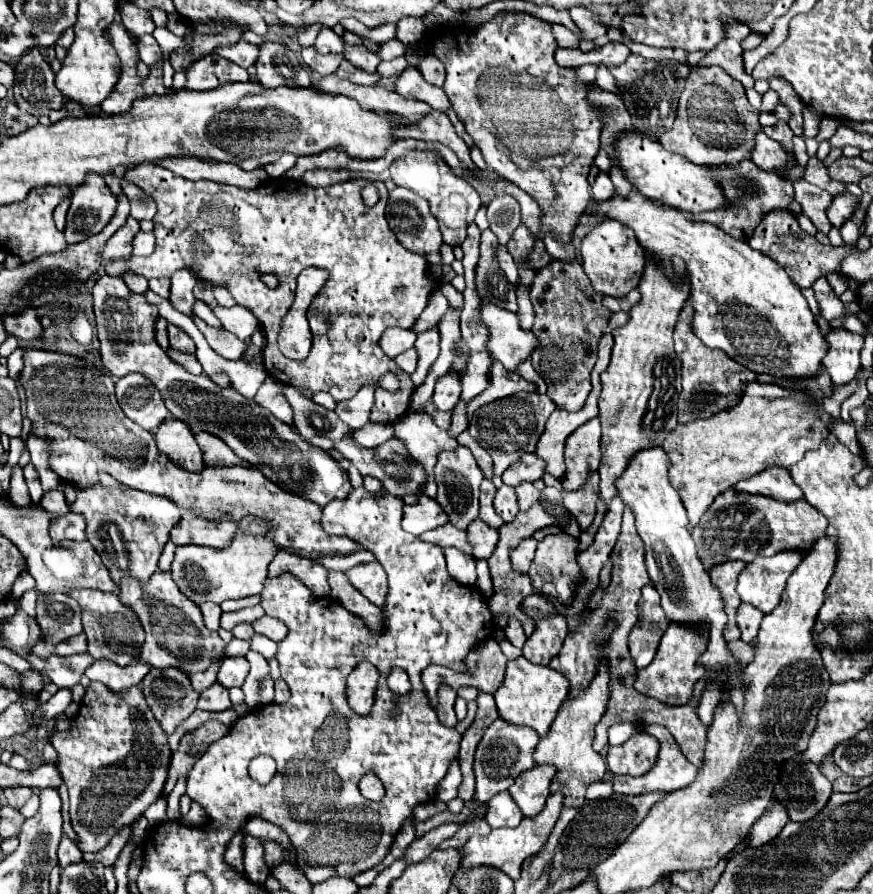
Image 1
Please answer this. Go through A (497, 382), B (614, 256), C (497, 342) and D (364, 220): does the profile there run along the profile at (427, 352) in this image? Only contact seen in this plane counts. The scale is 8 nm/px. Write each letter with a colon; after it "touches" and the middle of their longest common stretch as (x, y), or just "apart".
A: apart
B: apart
C: apart
D: touches (412, 381)

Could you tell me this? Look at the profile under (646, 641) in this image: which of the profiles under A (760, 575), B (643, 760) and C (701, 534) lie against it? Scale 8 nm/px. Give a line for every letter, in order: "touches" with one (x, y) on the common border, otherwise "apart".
A: apart
B: apart
C: apart

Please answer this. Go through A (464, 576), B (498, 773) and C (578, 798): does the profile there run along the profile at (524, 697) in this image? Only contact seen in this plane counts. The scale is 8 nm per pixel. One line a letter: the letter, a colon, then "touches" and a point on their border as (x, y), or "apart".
A: apart
B: touches (520, 724)
C: touches (554, 717)

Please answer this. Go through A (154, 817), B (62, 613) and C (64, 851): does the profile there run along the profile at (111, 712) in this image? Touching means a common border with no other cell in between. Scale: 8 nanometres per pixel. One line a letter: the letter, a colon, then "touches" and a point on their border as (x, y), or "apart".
A: touches (151, 804)
B: apart
C: touches (79, 847)

